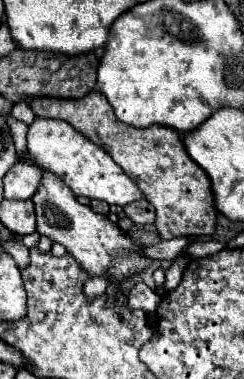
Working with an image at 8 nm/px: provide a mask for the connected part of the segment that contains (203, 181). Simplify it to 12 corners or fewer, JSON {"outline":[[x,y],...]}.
{"outline":[[97,90],[35,98],[105,148],[157,208],[163,240],[215,232],[207,174],[173,128],[115,120]]}

